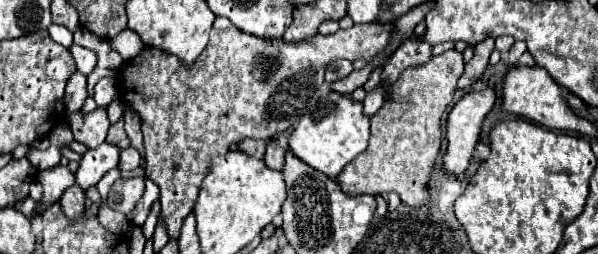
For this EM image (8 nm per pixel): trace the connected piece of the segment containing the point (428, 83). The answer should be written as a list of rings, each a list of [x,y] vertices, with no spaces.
[[[451,49],[431,57],[425,65],[417,65],[401,73],[401,79],[393,85],[393,97],[389,97],[389,101],[385,101],[371,117],[369,147],[337,177],[347,195],[381,195],[397,191],[401,201],[407,205],[421,205],[427,199],[429,169],[441,147],[441,117],[453,99],[453,91],[463,69],[463,53]]]

